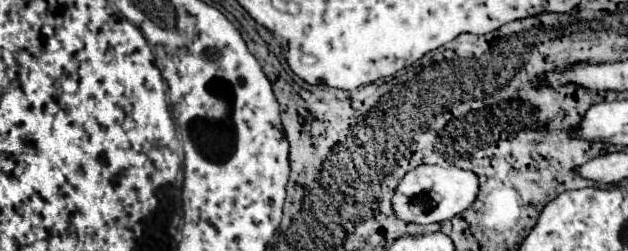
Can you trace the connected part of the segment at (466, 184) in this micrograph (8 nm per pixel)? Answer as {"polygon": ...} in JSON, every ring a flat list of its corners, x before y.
{"polygon":[[422,164,410,170,396,186,392,196,392,210,404,222,414,224,430,224,448,220,460,212,464,212,478,194,478,178,476,174,460,168,442,168]]}

